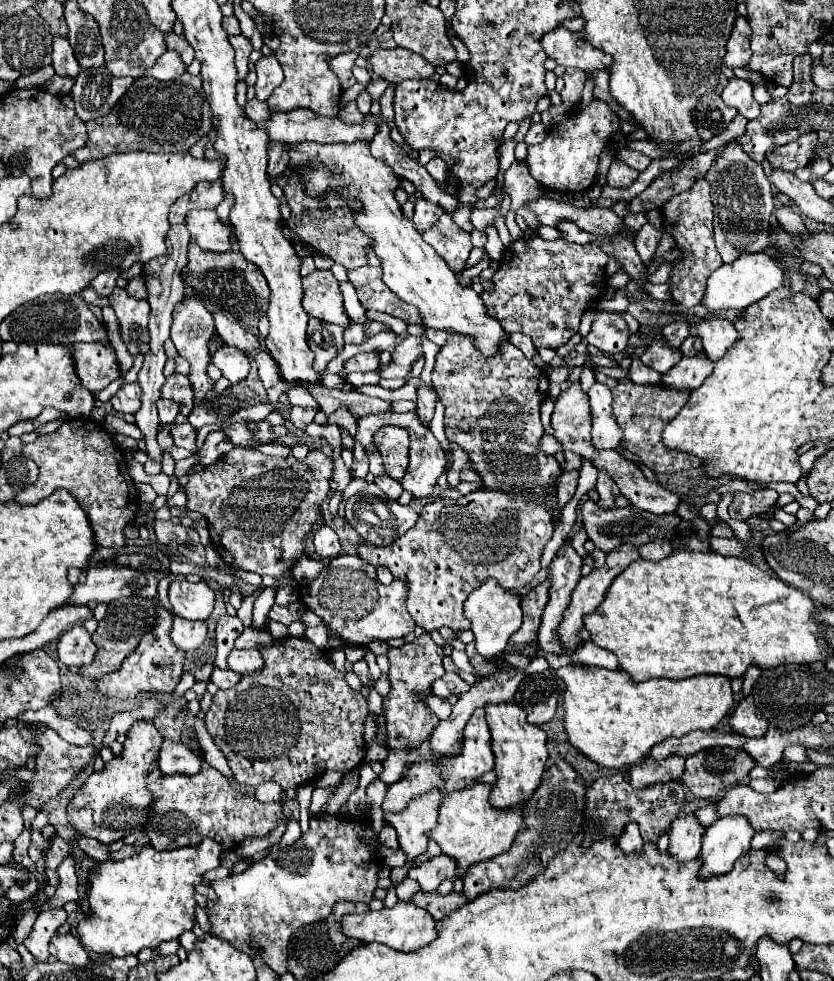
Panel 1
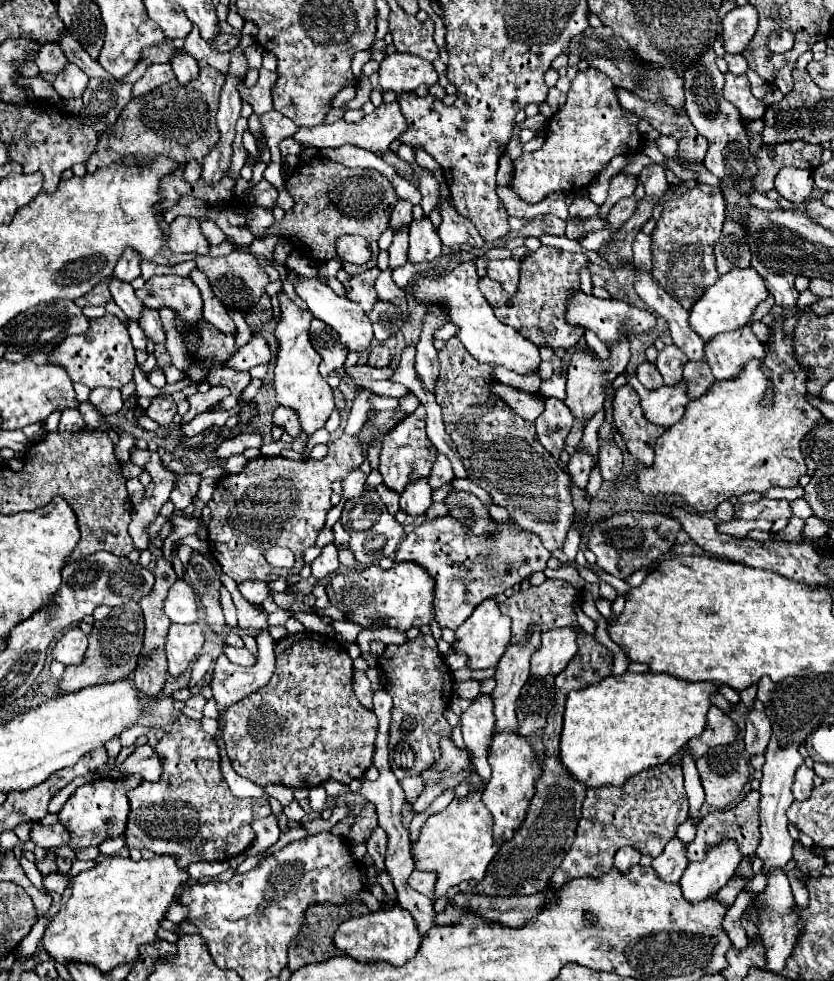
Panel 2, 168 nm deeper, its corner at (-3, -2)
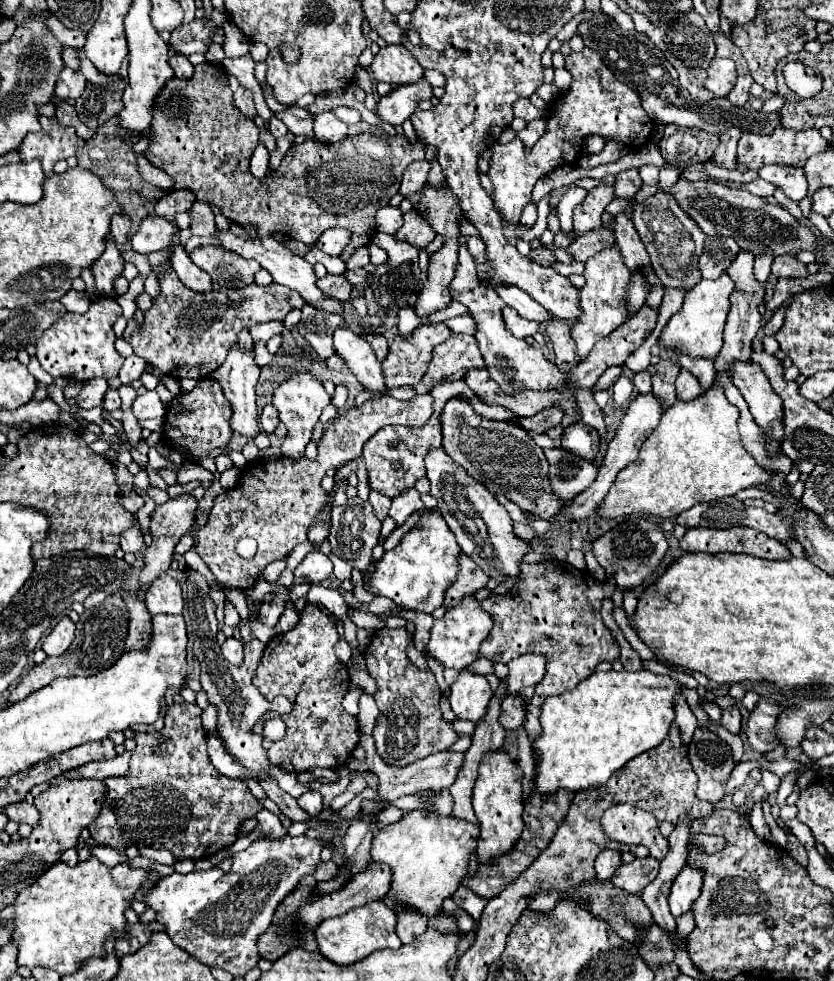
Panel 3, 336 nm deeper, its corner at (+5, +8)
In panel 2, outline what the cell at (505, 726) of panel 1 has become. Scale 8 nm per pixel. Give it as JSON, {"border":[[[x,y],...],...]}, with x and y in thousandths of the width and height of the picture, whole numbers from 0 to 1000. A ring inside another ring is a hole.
{"border":[[[602,745],[600,749],[592,749],[585,774],[590,782],[590,792],[578,808],[578,817],[592,833],[592,855],[607,857],[607,855],[614,855],[616,847],[628,837],[633,819],[638,814],[640,800],[643,800],[643,794],[647,792],[650,782],[633,753],[624,751],[621,747],[614,749],[614,745]]]}

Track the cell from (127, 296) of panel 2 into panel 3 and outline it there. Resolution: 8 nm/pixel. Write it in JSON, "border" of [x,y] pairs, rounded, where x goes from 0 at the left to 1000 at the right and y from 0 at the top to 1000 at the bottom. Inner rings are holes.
{"border":[[[127,244],[127,256],[108,272],[113,286],[115,286],[115,297],[120,301],[139,303],[137,301],[137,284],[146,278],[146,274],[149,274],[149,264],[144,260],[139,246]]]}

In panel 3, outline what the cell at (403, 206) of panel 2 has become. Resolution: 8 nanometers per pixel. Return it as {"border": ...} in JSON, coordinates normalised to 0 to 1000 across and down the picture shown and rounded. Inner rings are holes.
{"border":[[[458,211],[451,217],[451,233],[472,240],[482,229],[482,215],[477,211]]]}

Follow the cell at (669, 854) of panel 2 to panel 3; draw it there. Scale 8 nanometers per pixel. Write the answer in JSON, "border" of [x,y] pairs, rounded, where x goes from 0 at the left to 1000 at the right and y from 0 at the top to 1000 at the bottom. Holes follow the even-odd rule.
{"border":[[[772,874],[772,876],[760,876],[753,882],[743,882],[739,886],[739,890],[734,892],[731,900],[736,904],[743,904],[753,910],[767,910],[777,900],[782,900],[782,896],[787,894],[791,884],[791,878],[787,878],[784,874]]]}

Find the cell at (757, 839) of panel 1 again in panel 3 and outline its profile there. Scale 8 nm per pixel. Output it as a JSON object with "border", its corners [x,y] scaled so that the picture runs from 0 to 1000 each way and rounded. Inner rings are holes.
{"border":[[[829,928],[811,936],[811,949],[817,955],[824,955],[833,945],[833,939]]]}

